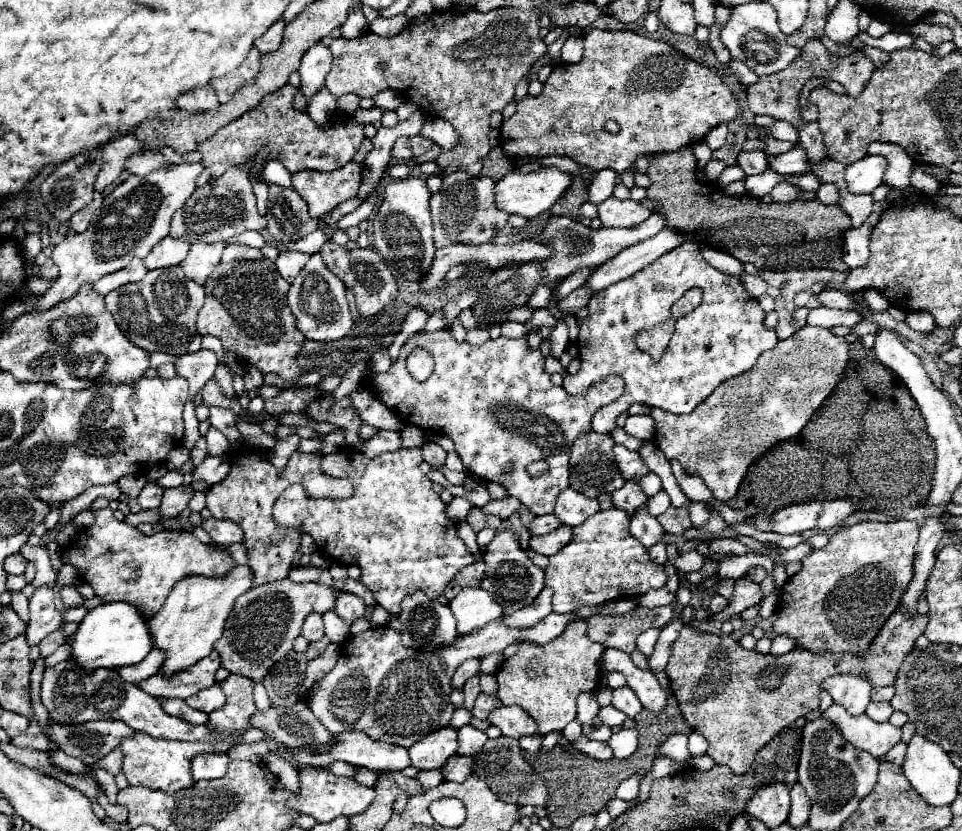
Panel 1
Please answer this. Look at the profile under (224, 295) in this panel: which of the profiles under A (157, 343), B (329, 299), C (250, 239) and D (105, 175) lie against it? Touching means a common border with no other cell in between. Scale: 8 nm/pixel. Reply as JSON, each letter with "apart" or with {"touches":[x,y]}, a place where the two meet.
{"A":{"touches":[200,308]},"B":{"touches":[292,312]},"C":{"touches":[244,245]},"D":"apart"}

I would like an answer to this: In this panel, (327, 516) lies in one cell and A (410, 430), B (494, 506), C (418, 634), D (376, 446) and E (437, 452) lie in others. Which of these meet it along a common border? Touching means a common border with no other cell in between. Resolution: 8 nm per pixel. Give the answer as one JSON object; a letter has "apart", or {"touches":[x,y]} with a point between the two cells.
{"A":{"touches":[411,446]},"B":"apart","C":{"touches":[410,594]},"D":{"touches":[379,453]},"E":{"touches":[421,454]}}

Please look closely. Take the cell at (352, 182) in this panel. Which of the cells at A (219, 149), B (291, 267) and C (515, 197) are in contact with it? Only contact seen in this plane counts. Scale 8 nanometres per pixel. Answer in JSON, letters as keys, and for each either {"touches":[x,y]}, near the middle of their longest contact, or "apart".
{"A":{"touches":[322,170]},"B":"apart","C":"apart"}

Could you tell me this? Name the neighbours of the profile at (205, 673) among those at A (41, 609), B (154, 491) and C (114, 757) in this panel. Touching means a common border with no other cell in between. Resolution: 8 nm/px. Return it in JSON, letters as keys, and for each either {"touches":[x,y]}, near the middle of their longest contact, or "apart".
{"A":"apart","B":"apart","C":"apart"}

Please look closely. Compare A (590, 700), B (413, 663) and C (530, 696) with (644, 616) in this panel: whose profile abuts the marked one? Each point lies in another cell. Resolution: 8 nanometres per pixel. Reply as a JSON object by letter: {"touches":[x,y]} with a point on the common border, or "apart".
{"A":"apart","B":{"touches":[591,615]},"C":{"touches":[589,639]}}

